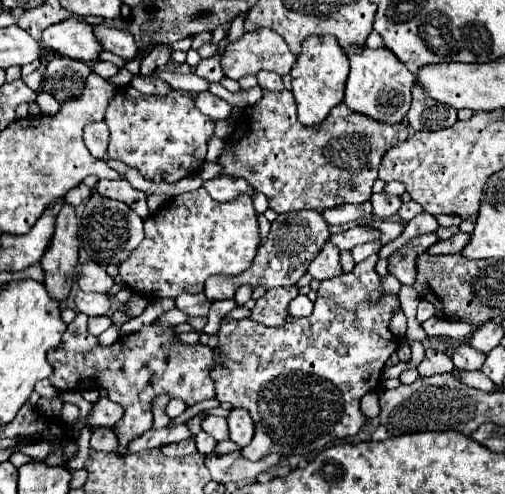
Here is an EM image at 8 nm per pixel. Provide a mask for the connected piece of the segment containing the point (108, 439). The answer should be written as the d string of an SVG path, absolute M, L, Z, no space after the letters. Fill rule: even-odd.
M98 429L90 437L90 447L94 451L112 451L118 445L116 435L112 435L112 429Z

